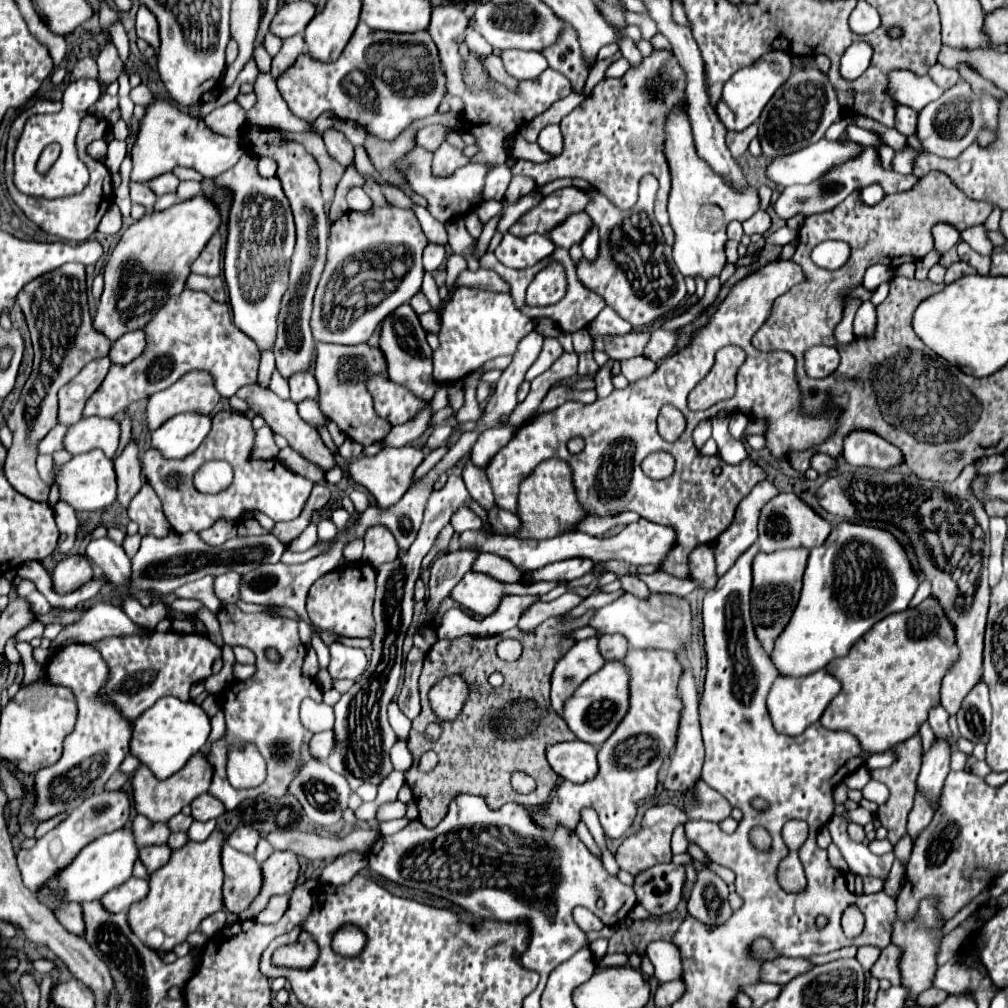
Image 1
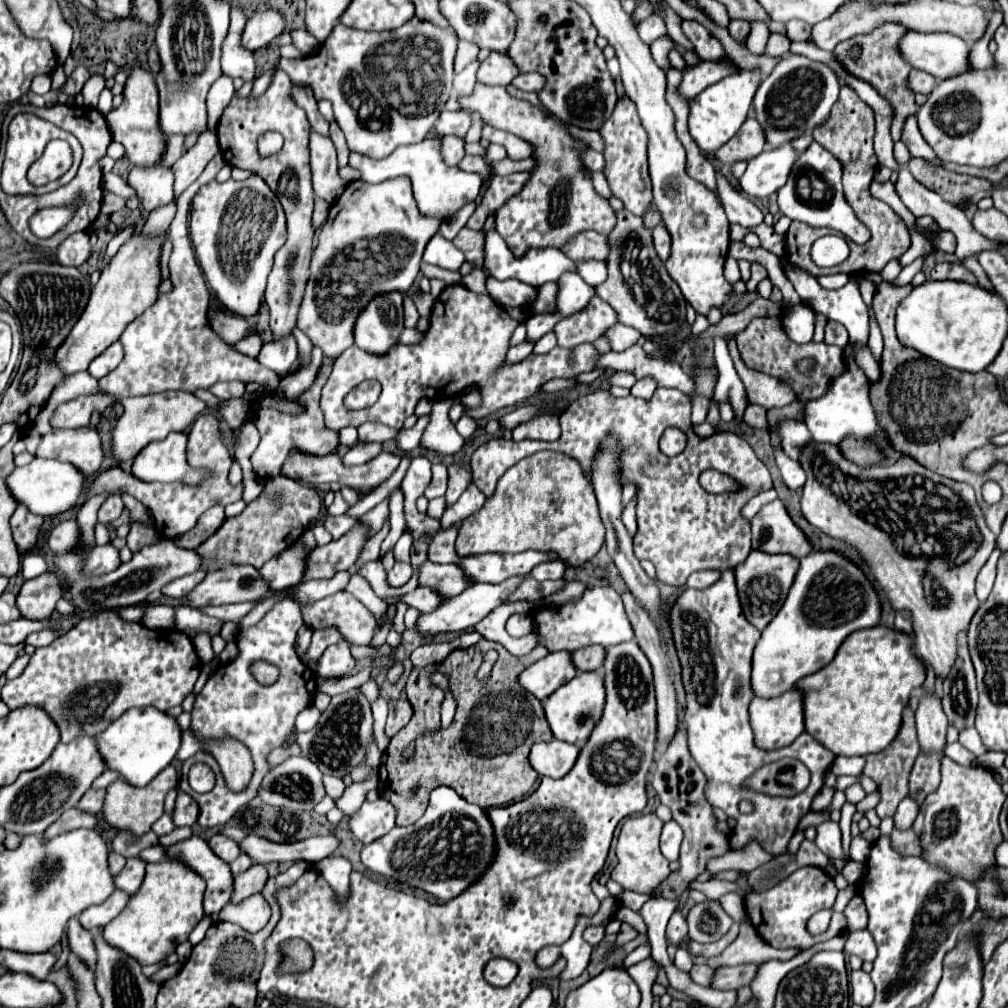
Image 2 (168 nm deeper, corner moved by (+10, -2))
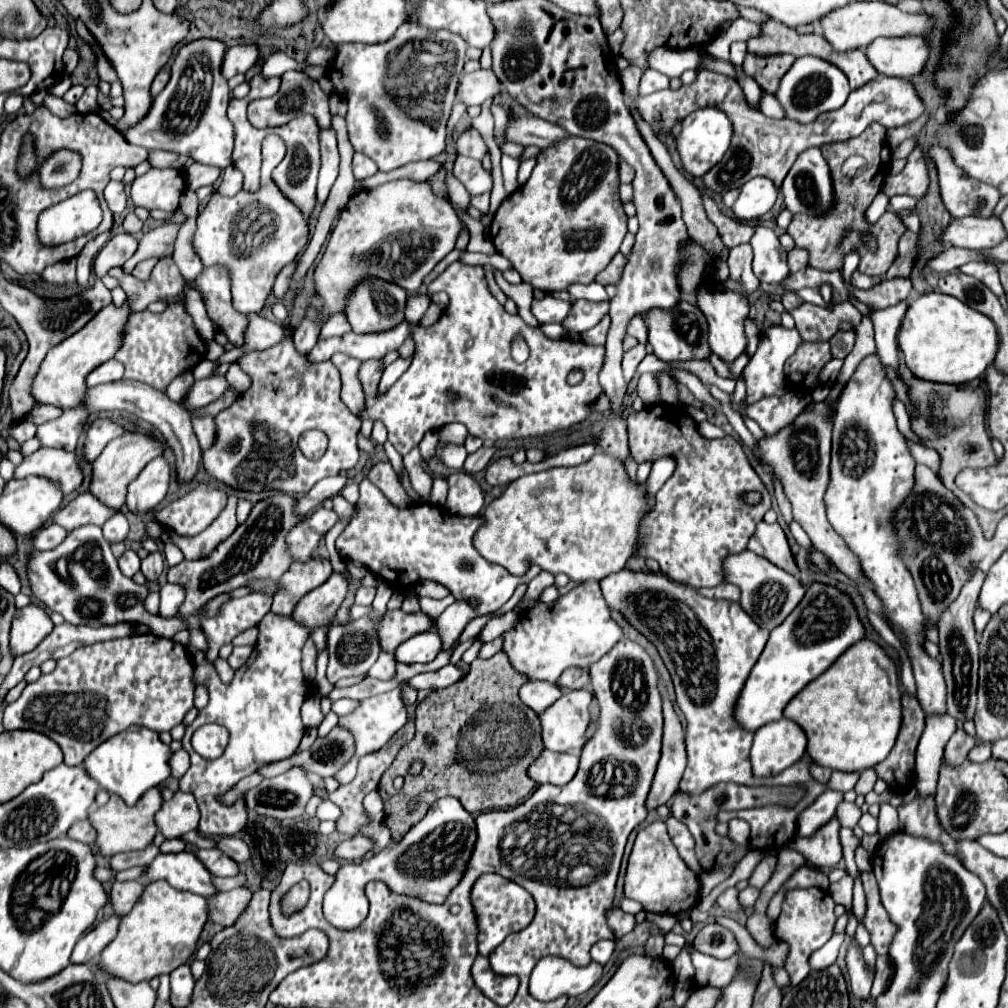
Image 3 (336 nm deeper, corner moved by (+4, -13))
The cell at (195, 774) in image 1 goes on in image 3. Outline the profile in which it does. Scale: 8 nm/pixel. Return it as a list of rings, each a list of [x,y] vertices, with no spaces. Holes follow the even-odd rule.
[[[158,787],[154,789],[148,789],[144,793],[144,797],[128,807],[118,795],[112,795],[110,801],[104,805],[104,807],[98,807],[90,813],[90,821],[92,825],[96,827],[98,835],[96,835],[96,845],[100,849],[102,855],[116,855],[116,853],[124,853],[124,851],[138,851],[138,849],[144,849],[152,843],[154,835],[158,833],[158,827],[154,823],[154,815],[156,811],[162,807],[162,793]]]

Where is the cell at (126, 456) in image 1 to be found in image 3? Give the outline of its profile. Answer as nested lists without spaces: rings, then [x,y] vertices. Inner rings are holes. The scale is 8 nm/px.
[[[118,513],[112,519],[108,519],[102,525],[102,531],[104,531],[106,541],[124,541],[128,535],[128,521],[126,521],[124,513]]]

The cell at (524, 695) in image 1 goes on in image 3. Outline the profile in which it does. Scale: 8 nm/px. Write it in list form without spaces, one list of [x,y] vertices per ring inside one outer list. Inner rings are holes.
[[[498,651],[494,657],[490,659],[474,659],[470,663],[470,671],[466,673],[466,677],[462,677],[458,683],[444,687],[444,689],[436,689],[432,691],[426,699],[422,699],[416,707],[416,737],[404,745],[398,753],[398,757],[394,759],[394,763],[386,769],[386,773],[380,779],[380,787],[378,793],[380,797],[384,797],[384,813],[386,813],[386,825],[392,831],[392,839],[400,841],[416,823],[422,821],[422,817],[426,815],[426,811],[430,809],[430,805],[446,795],[452,797],[460,797],[462,805],[472,813],[472,815],[480,815],[486,811],[500,811],[500,809],[514,809],[516,805],[520,805],[526,797],[532,795],[532,791],[536,789],[536,783],[528,777],[528,765],[532,765],[532,761],[542,753],[544,743],[542,743],[542,735],[540,735],[540,717],[536,711],[532,711],[530,707],[526,707],[520,697],[518,697],[518,689],[524,685],[524,675],[520,675],[520,671],[512,671],[510,663],[508,663],[508,655],[504,655],[504,651]],[[430,733],[436,739],[436,747],[428,747],[424,743],[424,735]],[[412,759],[422,759],[426,765],[422,769],[420,775],[410,777],[406,775],[406,769],[410,765]],[[404,775],[404,787],[402,789],[394,789],[392,781],[394,777]],[[448,779],[450,779],[450,789],[448,789]],[[432,785],[434,789],[430,793],[426,793],[426,787]],[[422,793],[422,801],[416,813],[408,815],[408,801],[414,795]]]

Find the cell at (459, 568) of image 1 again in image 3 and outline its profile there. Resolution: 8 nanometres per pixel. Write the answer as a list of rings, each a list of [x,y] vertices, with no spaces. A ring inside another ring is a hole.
[[[596,453],[590,461],[582,463],[582,465],[576,465],[576,467],[556,467],[556,469],[546,469],[546,471],[538,471],[538,473],[530,473],[530,475],[524,475],[524,477],[518,477],[514,479],[502,493],[500,497],[496,497],[484,511],[482,511],[482,519],[484,523],[478,527],[476,535],[474,535],[474,549],[484,555],[484,559],[488,559],[490,563],[498,563],[502,567],[506,567],[512,575],[524,575],[528,571],[530,565],[538,565],[542,571],[548,571],[552,575],[558,575],[558,573],[564,573],[568,575],[574,583],[584,583],[584,581],[590,581],[590,579],[596,579],[596,581],[602,581],[606,575],[610,573],[616,573],[616,571],[622,571],[628,557],[636,551],[638,547],[638,525],[640,525],[640,519],[652,509],[652,501],[644,495],[642,487],[632,483],[626,469],[620,465],[620,461],[616,461],[614,457],[610,455],[604,455],[604,453]]]

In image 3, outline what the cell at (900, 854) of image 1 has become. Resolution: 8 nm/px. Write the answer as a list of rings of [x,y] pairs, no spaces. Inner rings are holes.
[[[950,715],[936,717],[936,719],[926,717],[926,729],[922,733],[922,739],[920,739],[918,751],[916,751],[916,791],[918,791],[918,795],[934,795],[936,793],[938,771],[940,771],[944,745],[954,735],[954,731],[956,731],[956,721]]]

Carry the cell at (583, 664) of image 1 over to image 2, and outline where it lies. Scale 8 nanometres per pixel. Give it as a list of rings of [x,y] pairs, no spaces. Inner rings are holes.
[[[554,652],[528,666],[518,676],[518,682],[524,690],[544,700],[574,676],[576,672],[574,664],[570,664],[570,652]]]

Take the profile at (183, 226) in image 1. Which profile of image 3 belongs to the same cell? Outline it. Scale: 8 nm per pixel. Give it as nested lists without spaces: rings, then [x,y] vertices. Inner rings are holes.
[[[126,299],[120,307],[110,303],[102,311],[98,311],[88,325],[84,325],[78,333],[74,333],[70,339],[64,339],[60,345],[52,347],[42,361],[38,375],[34,379],[32,395],[38,403],[50,403],[56,407],[80,407],[84,403],[84,395],[88,391],[86,377],[94,367],[100,363],[106,363],[106,359],[112,359],[118,351],[118,347],[124,343],[124,327],[128,323],[128,315],[132,315],[130,299]]]

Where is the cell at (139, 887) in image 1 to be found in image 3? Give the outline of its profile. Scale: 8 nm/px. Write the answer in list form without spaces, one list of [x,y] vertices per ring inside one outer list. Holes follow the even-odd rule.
[[[110,915],[108,919],[100,921],[94,929],[90,929],[74,947],[72,963],[88,963],[90,959],[98,957],[102,949],[116,937],[116,931],[120,927],[120,915]]]

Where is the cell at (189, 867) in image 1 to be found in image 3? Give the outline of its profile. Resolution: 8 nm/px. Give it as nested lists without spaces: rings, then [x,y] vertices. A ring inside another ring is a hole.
[[[154,881],[146,885],[134,909],[122,917],[116,939],[100,953],[100,967],[130,983],[150,981],[162,973],[172,973],[176,967],[188,963],[196,953],[206,919],[208,907],[204,897],[176,891],[164,881]]]

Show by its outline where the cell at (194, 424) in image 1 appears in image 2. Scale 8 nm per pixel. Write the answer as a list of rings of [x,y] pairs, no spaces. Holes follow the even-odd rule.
[[[172,432],[166,440],[148,444],[132,464],[132,476],[142,480],[142,482],[186,482],[186,484],[196,484],[202,478],[202,472],[194,472],[186,464],[186,440],[188,436],[182,432]]]

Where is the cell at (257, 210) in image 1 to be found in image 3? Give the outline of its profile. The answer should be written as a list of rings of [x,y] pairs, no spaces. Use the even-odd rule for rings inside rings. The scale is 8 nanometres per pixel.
[[[270,133],[262,143],[258,191],[240,191],[234,197],[214,193],[198,215],[194,249],[204,267],[224,265],[228,271],[232,271],[232,305],[240,313],[260,313],[264,309],[276,275],[304,249],[308,241],[306,217],[288,199],[284,199],[270,177],[284,155],[284,141]]]

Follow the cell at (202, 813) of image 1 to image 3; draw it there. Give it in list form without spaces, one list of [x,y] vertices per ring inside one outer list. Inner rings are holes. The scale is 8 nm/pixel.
[[[176,791],[170,801],[156,813],[156,825],[166,839],[182,837],[198,827],[200,811],[192,793]]]

